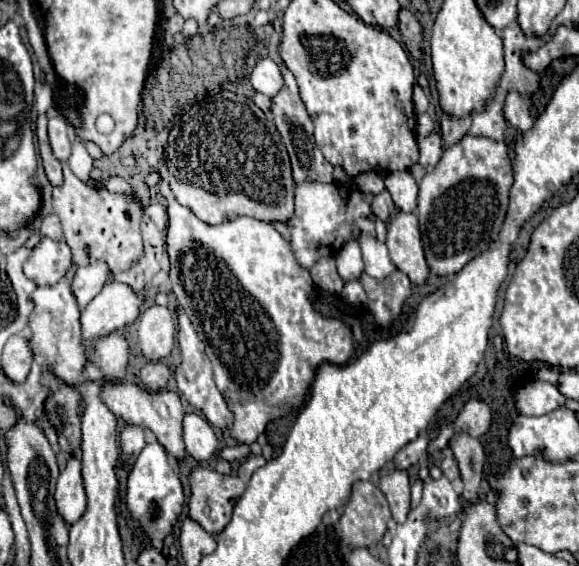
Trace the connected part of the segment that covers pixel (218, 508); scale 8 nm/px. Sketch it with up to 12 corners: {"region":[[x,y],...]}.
{"region":[[248,456],[238,474],[190,472],[190,518],[208,534],[230,522],[236,498],[260,466]]}

